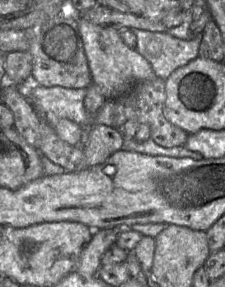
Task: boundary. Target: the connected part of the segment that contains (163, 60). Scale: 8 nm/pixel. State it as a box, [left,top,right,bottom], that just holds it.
[131,29,203,79]

